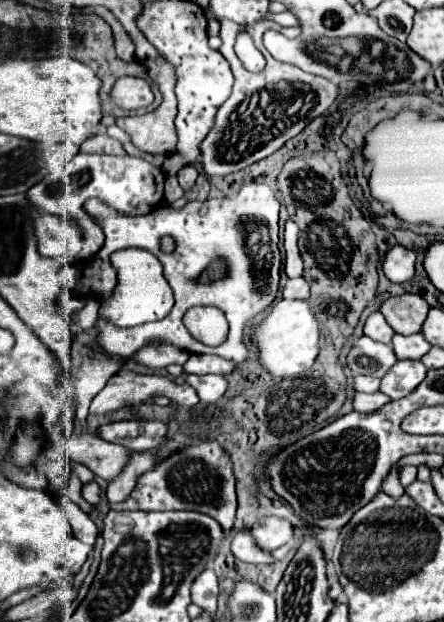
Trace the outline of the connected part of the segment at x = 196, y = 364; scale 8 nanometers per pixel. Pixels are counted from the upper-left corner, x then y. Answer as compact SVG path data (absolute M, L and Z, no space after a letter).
M190 355L190 359L184 363L184 371L188 373L196 373L196 375L204 375L204 373L216 373L216 375L224 375L234 371L234 363L220 359L218 355Z

